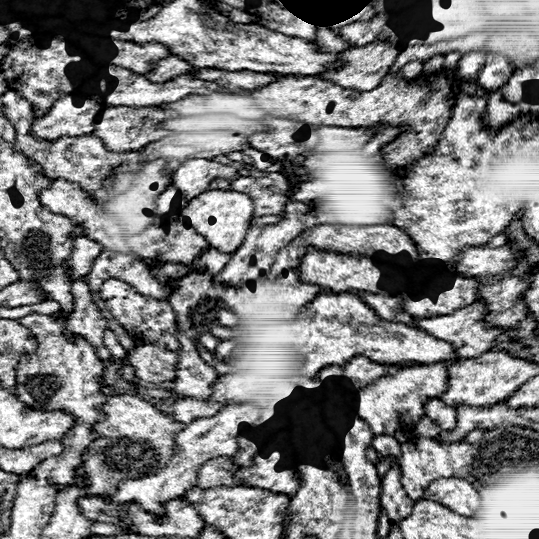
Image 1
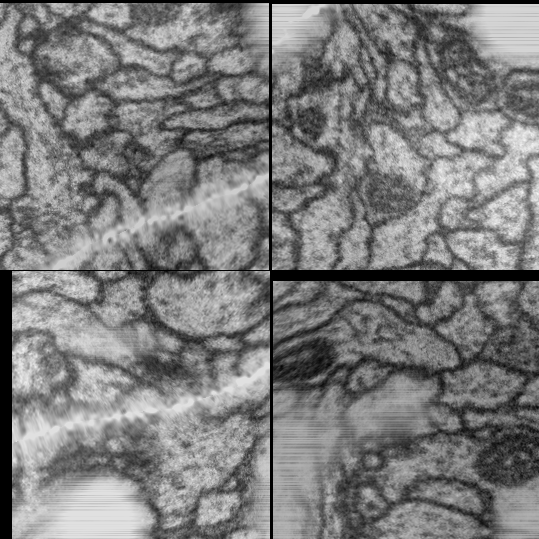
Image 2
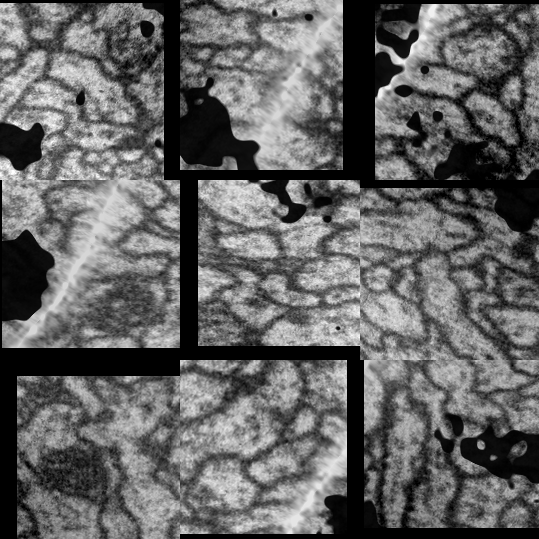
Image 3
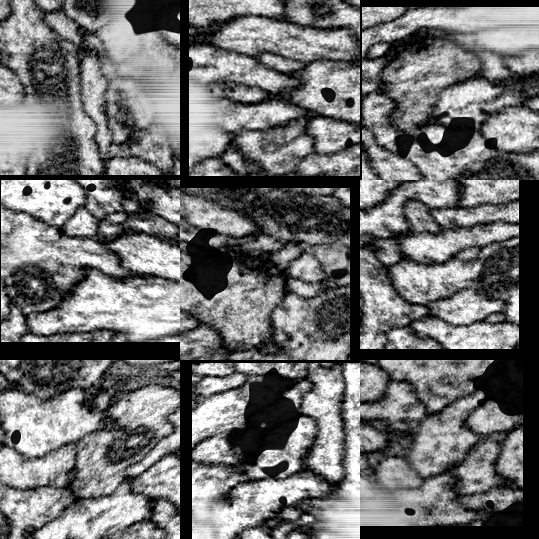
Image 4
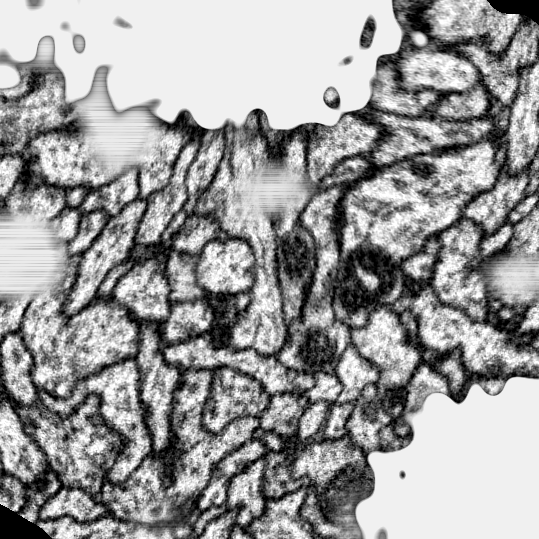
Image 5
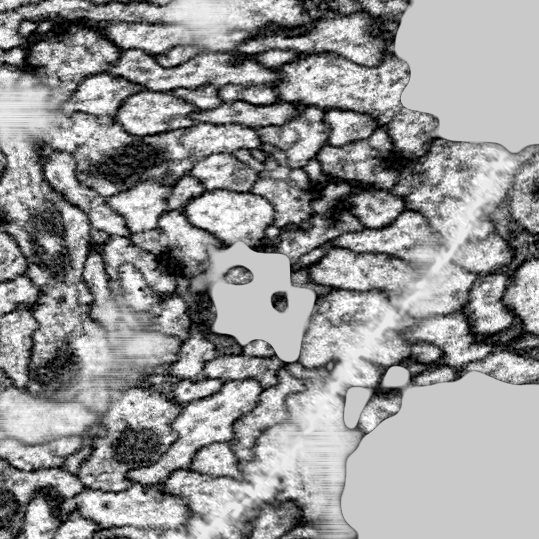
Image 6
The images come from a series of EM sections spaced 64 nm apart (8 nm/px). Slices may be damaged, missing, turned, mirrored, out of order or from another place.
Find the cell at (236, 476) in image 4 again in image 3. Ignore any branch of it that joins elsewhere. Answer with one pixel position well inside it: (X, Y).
(480, 501)

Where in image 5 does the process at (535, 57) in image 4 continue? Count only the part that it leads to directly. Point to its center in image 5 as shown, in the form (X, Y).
(64, 226)

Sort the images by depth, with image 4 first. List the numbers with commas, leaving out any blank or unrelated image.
4, 6, 1, 2, 3, 5

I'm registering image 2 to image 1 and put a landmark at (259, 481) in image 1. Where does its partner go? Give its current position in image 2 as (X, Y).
(496, 226)

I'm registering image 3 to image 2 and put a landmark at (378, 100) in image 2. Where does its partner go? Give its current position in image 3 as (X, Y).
(54, 380)

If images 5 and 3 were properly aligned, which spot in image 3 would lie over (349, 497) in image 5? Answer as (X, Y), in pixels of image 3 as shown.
(77, 481)

